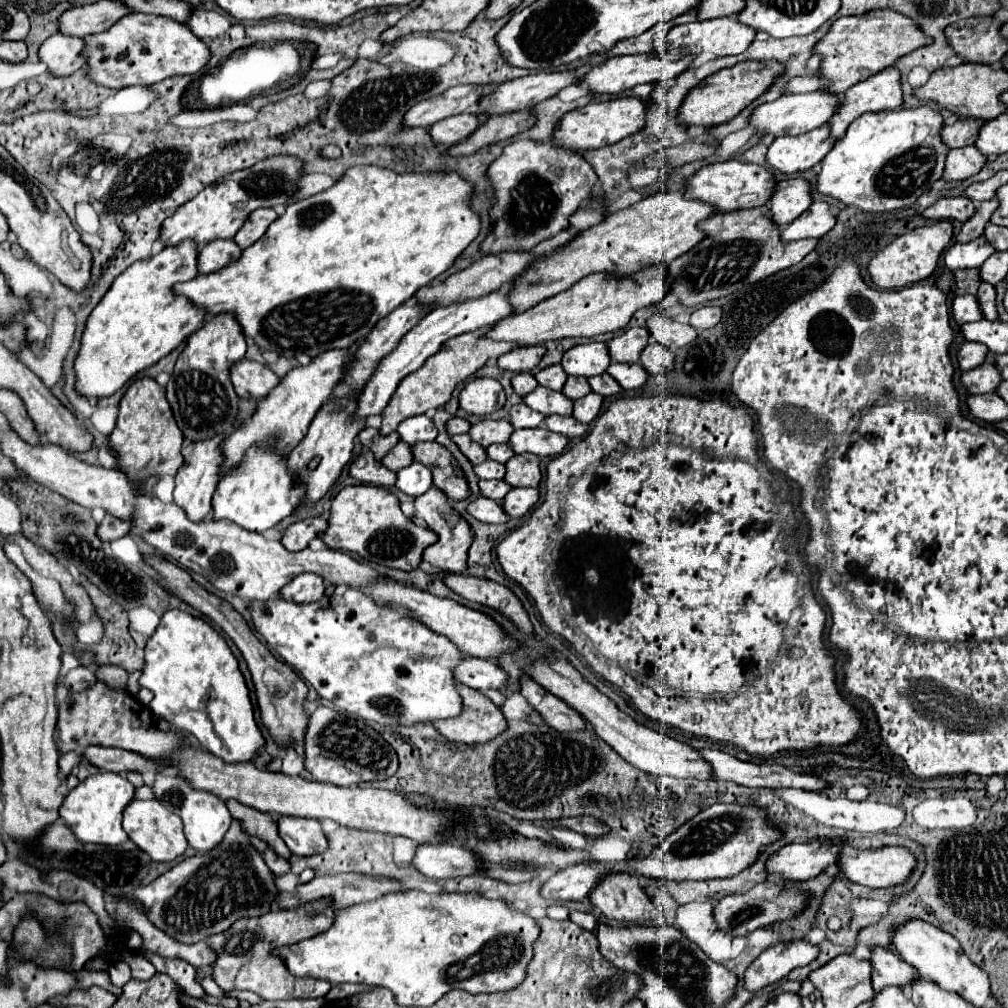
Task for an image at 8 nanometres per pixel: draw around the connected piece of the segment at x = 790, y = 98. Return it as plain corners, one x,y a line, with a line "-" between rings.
814,91
814,93
798,93
798,95
782,95
780,99
772,101
772,103
764,103
760,105
752,117
750,117
750,125
754,125
758,129
760,135
800,135
804,131
812,131
816,127
822,127
826,121
830,121
830,117
836,113
836,107
842,105
842,97
830,91

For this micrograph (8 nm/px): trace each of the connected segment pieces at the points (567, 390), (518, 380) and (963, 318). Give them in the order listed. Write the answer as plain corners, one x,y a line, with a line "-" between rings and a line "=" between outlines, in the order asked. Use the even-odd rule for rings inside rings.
568,377
562,393
564,393
568,399
572,399
572,401
588,395
588,393
590,393
590,389
588,389
588,379
586,379
586,377
=
516,373
516,375
512,377
512,387
514,387
516,395
524,397
524,395
528,395
532,389
538,387
538,381
536,381
530,373
=
960,295
960,297
956,297
954,303
952,303
952,319
958,325
982,319
980,305
976,305
976,297
974,295

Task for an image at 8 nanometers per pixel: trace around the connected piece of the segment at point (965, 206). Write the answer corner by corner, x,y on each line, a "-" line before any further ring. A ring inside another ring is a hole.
948,197
936,201
932,207
922,211
922,217
934,221
960,221
964,223
974,213
974,203
968,197

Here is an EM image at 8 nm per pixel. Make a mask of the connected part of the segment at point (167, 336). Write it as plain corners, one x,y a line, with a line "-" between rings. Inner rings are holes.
182,241
164,247
158,255
132,263
96,305
82,335
82,347
76,357
76,391
86,397
114,395
126,381
142,369
154,365
188,335
192,335
206,317
206,309
194,305
188,297
174,293
176,283
190,281
198,275
198,245

